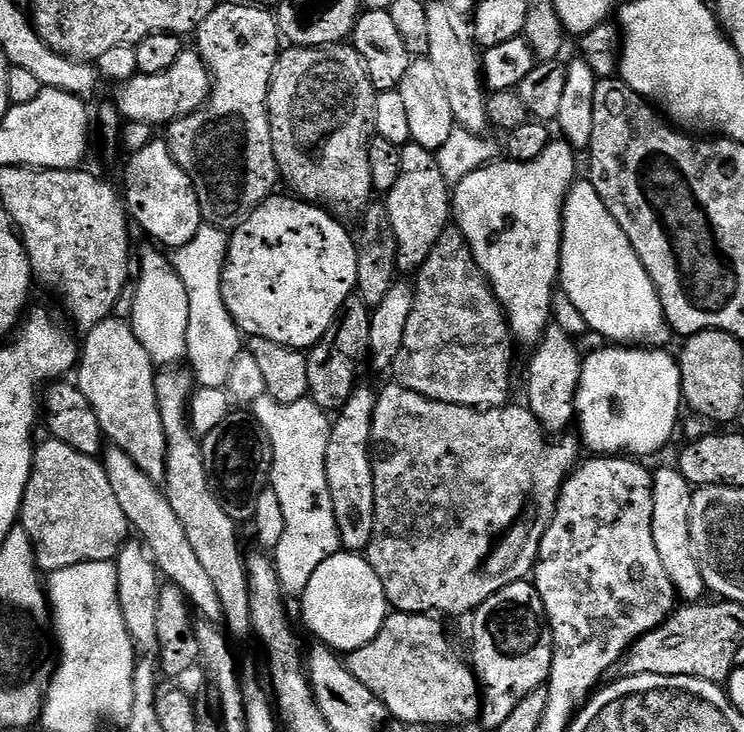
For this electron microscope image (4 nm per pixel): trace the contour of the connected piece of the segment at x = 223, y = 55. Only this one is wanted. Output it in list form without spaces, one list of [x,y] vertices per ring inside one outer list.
[[[221,2],[218,7],[203,20],[199,28],[196,29],[194,39],[196,39],[197,45],[195,44],[195,47],[198,49],[200,57],[204,59],[205,64],[208,65],[209,72],[212,73],[214,95],[203,108],[200,108],[194,114],[190,114],[186,118],[176,120],[173,124],[167,125],[166,132],[168,132],[168,137],[166,137],[166,143],[170,154],[174,158],[174,162],[178,162],[178,166],[182,166],[182,170],[186,170],[186,174],[198,194],[200,215],[203,223],[213,224],[215,228],[234,230],[258,207],[258,205],[263,204],[269,196],[277,191],[278,169],[276,159],[274,158],[274,146],[272,145],[272,127],[270,126],[270,118],[268,117],[268,91],[272,85],[272,75],[276,69],[276,60],[279,58],[282,51],[280,25],[277,17],[273,15],[273,13],[271,16],[264,8],[255,8],[252,4],[228,4],[228,2]]]

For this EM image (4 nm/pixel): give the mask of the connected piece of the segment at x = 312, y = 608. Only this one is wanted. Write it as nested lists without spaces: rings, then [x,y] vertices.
[[[347,550],[335,552],[314,570],[314,578],[310,578],[298,603],[304,611],[304,624],[317,636],[315,639],[340,654],[369,644],[382,630],[390,611],[378,574],[374,574],[363,555]]]

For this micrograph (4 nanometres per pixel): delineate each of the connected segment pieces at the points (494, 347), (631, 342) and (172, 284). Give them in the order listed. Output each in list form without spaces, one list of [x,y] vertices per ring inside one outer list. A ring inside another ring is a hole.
[[[450,226],[438,238],[430,258],[414,276],[410,322],[406,322],[404,350],[394,365],[395,379],[406,390],[422,394],[434,402],[457,404],[467,408],[503,408],[512,396],[512,359],[516,356],[508,315],[498,302],[490,282],[478,266],[460,229]]]
[[[580,178],[568,189],[564,197],[564,231],[560,238],[560,275],[558,284],[562,291],[570,298],[570,302],[582,312],[589,329],[600,336],[605,336],[605,341],[616,346],[643,346],[664,350],[668,343],[674,340],[671,326],[666,322],[662,302],[634,250],[630,246],[630,238],[614,222],[610,210],[606,210],[606,202],[598,198],[598,190],[594,190],[591,179]]]
[[[150,242],[144,244],[141,250],[140,247],[138,250],[140,274],[137,286],[134,286],[135,300],[130,323],[135,337],[138,338],[138,342],[142,343],[142,348],[150,354],[150,358],[155,365],[174,366],[177,365],[174,363],[187,355],[186,330],[189,328],[189,294],[181,276],[177,274],[176,268],[173,267],[171,259],[157,245]]]

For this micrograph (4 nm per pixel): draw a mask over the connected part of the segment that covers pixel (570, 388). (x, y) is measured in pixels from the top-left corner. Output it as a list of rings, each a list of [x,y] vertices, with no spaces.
[[[549,323],[547,330],[542,334],[539,344],[535,345],[534,352],[536,352],[536,357],[533,358],[532,362],[528,366],[528,400],[526,400],[526,406],[534,414],[534,418],[538,418],[538,422],[546,430],[553,430],[552,428],[564,428],[560,430],[568,430],[573,427],[576,418],[576,395],[578,394],[578,386],[580,385],[580,375],[582,374],[582,352],[576,349],[578,346],[577,341],[573,339],[570,334],[566,334],[562,327],[555,323]]]

